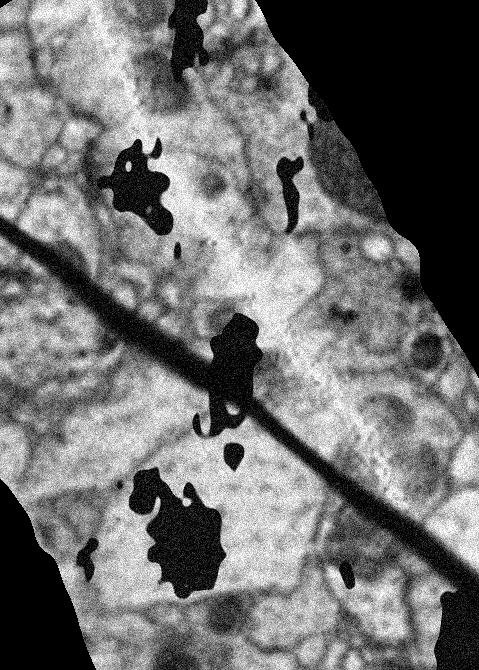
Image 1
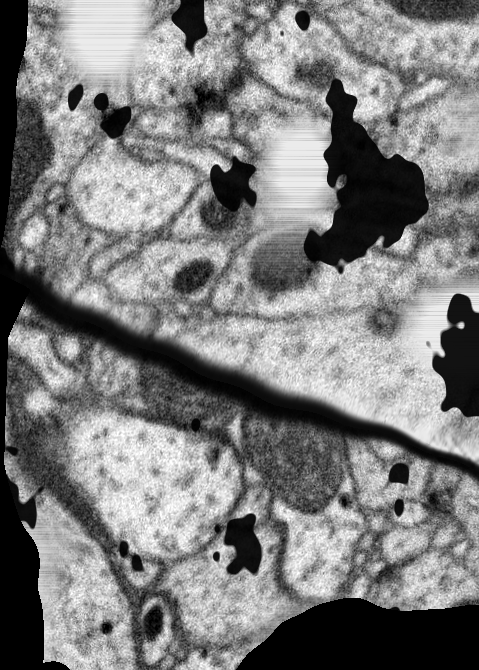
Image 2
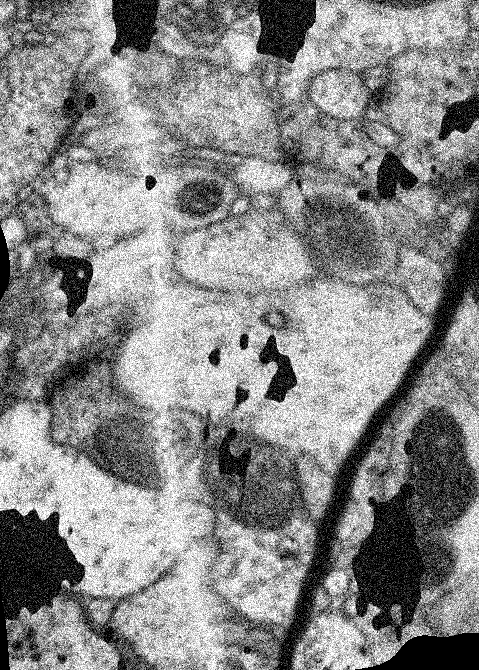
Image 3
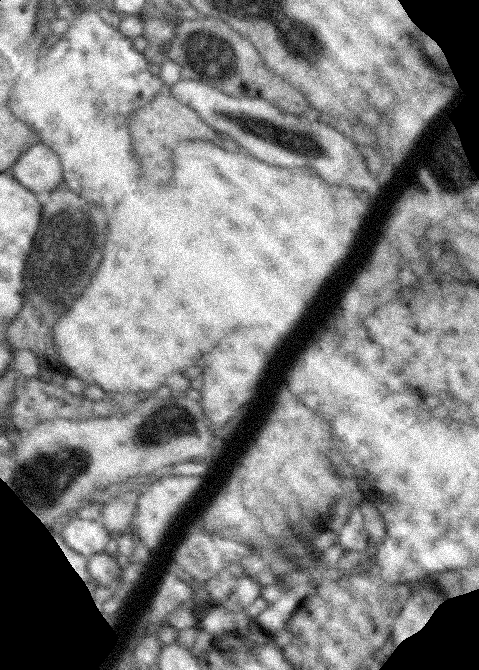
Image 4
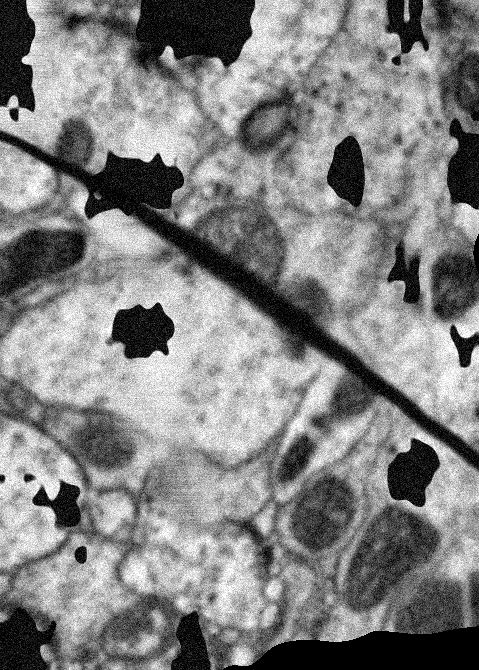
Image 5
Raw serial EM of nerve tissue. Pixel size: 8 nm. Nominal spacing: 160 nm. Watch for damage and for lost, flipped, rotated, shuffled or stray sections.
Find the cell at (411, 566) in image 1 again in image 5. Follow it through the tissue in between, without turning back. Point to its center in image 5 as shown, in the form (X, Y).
(114, 515)

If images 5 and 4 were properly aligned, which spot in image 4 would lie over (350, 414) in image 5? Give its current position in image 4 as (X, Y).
(298, 129)

